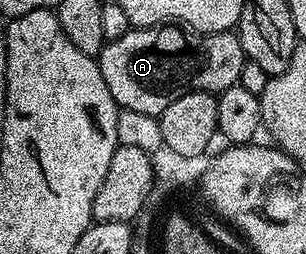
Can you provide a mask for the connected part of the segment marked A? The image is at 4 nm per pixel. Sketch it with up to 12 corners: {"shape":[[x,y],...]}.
{"shape":[[130,29],[99,53],[117,108],[239,84],[239,34]]}

